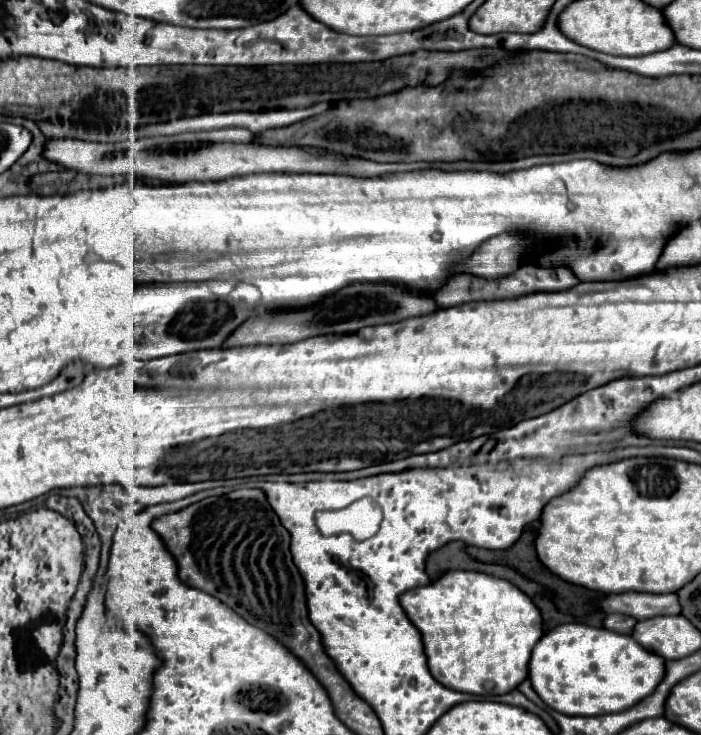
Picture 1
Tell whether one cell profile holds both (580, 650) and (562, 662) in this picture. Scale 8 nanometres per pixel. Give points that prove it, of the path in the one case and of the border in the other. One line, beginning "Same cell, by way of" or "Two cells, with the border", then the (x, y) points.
Same cell, by way of (573, 657)

